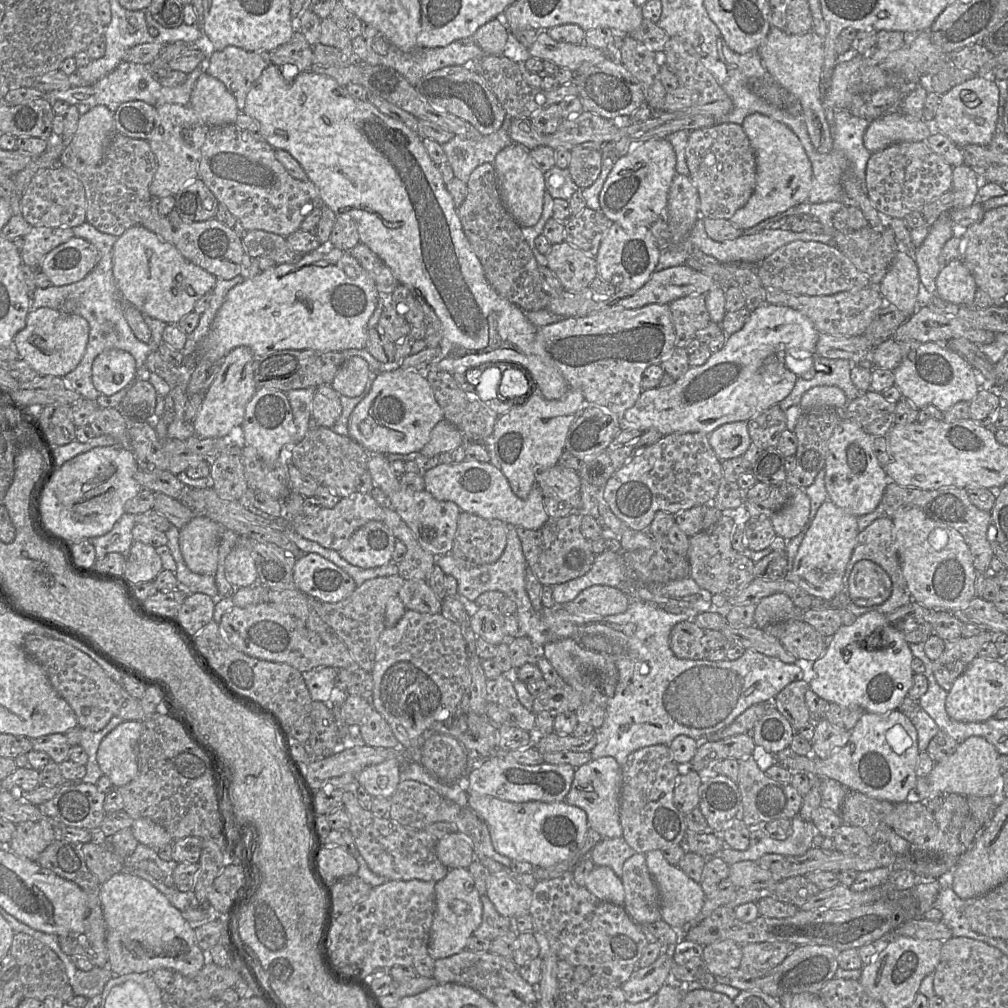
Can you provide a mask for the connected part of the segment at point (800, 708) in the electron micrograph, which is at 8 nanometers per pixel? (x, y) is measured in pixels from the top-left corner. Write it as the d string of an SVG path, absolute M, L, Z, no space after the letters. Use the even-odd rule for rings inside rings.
M804 679L795 680L786 685L772 702L790 722L795 733L811 720L811 714L805 702L808 687L809 683Z

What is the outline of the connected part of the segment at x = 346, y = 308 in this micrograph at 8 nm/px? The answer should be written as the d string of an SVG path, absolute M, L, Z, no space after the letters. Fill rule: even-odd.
M335 247L327 253L316 249L296 263L277 264L233 287L191 359L195 365L201 358L221 361L238 346L249 347L255 358L285 349L365 349L368 321L380 295L373 279L350 252ZM347 265L354 268L355 277L345 273Z

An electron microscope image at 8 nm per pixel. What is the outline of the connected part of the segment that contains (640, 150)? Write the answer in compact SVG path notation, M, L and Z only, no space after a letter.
M666 138L631 144L628 153L619 158L599 195L600 209L612 222L623 228L650 227L668 205L668 193L676 176L677 156Z

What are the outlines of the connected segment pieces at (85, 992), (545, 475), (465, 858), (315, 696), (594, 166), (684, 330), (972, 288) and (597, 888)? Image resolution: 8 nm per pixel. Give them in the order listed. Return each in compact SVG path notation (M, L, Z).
M54 952L63 962L68 976L68 984L75 995L92 998L101 995L106 983L114 976L109 969L108 962L104 967L94 966L90 971L78 969L65 953Z
M558 464L539 472L536 477L536 485L544 497L569 503L572 512L581 510L580 483L581 479L575 470Z
M457 831L438 840L436 854L448 869L468 868L475 861L470 838Z
M320 667L302 673L312 701L324 702L332 707L341 705L341 697L347 694L340 693L335 688L338 671L339 669L334 667Z
M573 149L568 166L572 180L579 188L591 186L599 177L602 168L602 154L594 149Z
M705 295L679 298L669 304L671 320L675 332L675 347L684 348L695 338L696 331L710 322Z
M961 259L942 267L936 279L936 295L951 304L970 305L977 289L973 275Z
M597 866L586 878L585 887L601 901L624 906L625 891L621 878L607 866Z

